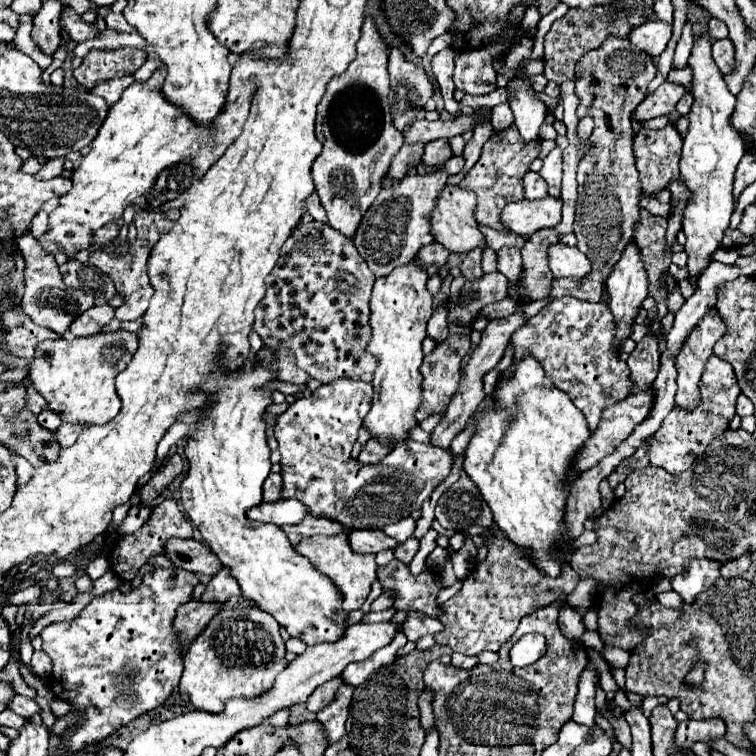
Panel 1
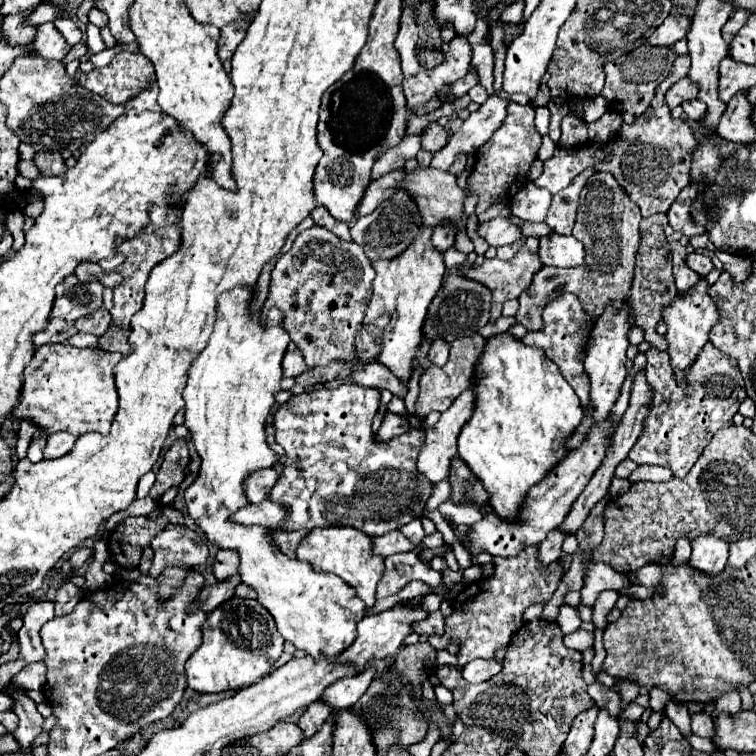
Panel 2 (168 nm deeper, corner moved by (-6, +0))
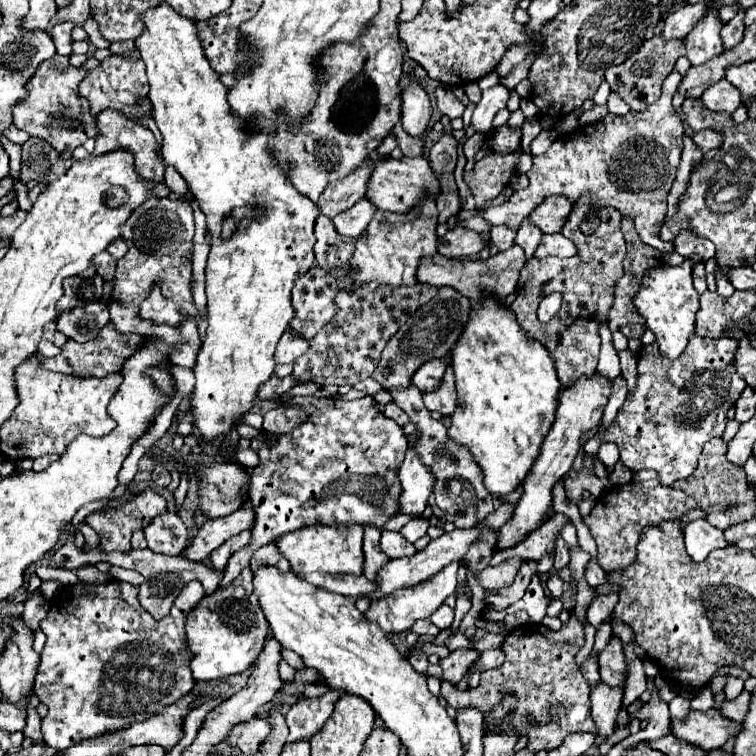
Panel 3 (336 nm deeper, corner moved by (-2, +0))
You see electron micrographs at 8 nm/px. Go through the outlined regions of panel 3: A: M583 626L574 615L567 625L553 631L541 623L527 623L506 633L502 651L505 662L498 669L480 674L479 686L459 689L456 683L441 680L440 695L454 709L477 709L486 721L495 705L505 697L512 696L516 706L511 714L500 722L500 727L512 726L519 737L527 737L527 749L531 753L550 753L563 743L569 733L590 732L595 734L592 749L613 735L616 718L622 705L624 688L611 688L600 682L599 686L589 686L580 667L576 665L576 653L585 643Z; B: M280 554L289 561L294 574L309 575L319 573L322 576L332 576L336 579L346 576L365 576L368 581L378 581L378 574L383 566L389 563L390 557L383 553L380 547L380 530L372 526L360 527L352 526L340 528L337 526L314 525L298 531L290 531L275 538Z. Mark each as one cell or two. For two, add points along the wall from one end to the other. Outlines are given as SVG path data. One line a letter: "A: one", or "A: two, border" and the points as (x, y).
A: two, border (590, 686), (590, 717), (594, 723), (595, 734)
B: two, border (365, 527), (362, 540), (362, 551), (364, 554), (363, 575)

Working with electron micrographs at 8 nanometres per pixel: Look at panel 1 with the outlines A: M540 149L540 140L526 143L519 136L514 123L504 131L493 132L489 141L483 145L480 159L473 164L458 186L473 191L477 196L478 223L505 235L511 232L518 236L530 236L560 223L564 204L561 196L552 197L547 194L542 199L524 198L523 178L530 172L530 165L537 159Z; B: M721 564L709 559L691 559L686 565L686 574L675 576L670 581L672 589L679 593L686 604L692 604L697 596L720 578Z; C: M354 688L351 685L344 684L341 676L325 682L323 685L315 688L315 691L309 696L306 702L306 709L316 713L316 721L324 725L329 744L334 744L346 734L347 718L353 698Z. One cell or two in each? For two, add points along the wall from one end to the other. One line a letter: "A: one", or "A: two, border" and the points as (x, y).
A: two, border (523, 198), (512, 200), (500, 213), (501, 222), (510, 231)
B: one
C: two, border (342, 682), (334, 692), (332, 700), (317, 713)

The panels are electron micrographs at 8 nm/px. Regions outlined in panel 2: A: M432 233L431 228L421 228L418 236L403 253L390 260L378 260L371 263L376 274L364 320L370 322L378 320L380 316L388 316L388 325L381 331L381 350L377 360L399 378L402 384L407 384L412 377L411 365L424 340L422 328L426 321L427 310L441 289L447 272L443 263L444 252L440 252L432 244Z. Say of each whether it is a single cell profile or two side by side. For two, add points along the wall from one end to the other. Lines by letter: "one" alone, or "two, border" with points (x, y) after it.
A: one

